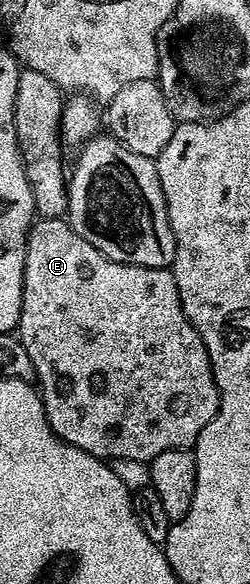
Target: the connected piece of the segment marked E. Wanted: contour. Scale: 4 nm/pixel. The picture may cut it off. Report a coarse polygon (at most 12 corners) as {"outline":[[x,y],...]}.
{"outline":[[65,217],[26,241],[16,337],[52,432],[191,449],[218,411],[173,273]]}

